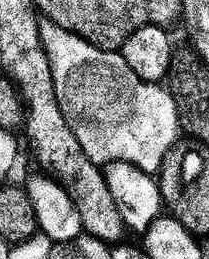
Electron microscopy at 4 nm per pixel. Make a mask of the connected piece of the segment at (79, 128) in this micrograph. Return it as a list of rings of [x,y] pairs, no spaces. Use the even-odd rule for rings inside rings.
[[[50,21],[41,25],[40,39],[52,59],[59,107],[87,158],[96,165],[112,163],[108,158],[108,146],[114,146],[116,150],[119,133],[146,132],[155,139],[155,129],[158,127],[156,118],[161,118],[164,112],[180,116],[180,107],[171,89],[159,83],[144,82],[134,75],[134,70],[126,64],[121,53],[99,50],[89,42],[82,41],[77,34],[66,32]],[[108,132],[117,132],[116,138],[110,140]]]

